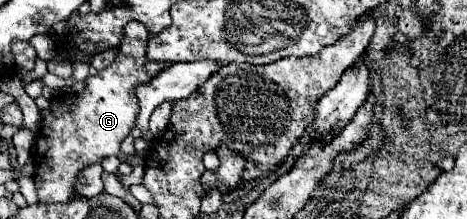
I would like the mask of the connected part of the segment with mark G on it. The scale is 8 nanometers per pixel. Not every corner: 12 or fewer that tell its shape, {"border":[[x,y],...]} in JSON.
{"border":[[132,21],[116,59],[58,93],[36,137],[44,203],[120,153],[136,127],[136,87],[170,67],[146,57]]}

